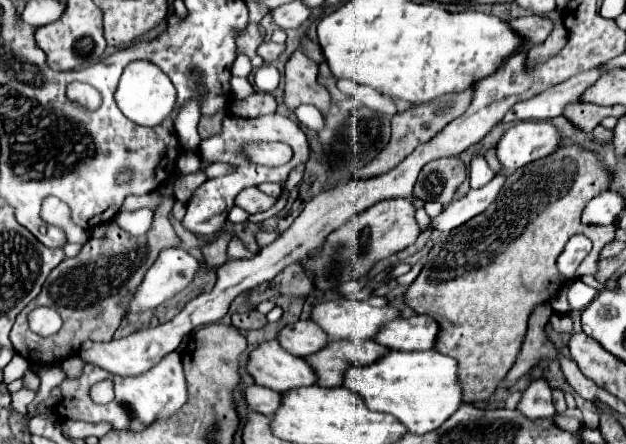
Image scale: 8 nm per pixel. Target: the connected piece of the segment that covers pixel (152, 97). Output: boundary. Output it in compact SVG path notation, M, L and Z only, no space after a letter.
M133 61L133 63L129 63L129 67L125 67L125 71L119 79L119 87L115 91L115 101L117 101L117 107L121 109L121 113L125 113L133 123L153 127L153 125L161 123L161 119L165 119L165 115L169 115L169 111L173 111L175 95L177 93L175 93L173 83L167 79L167 75L159 67L153 67L153 63L145 63L145 61Z

